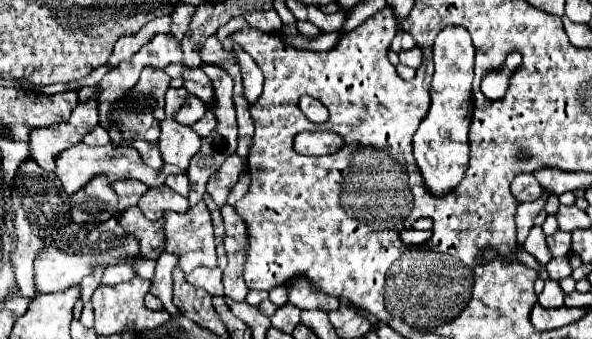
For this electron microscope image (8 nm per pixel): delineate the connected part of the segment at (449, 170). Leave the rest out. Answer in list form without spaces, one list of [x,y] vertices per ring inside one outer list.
[[[445,27],[433,43],[435,73],[431,83],[431,107],[427,117],[421,121],[415,137],[415,161],[421,169],[425,185],[433,195],[445,195],[465,177],[469,167],[469,123],[473,107],[473,59],[475,47],[469,33],[463,27]]]

